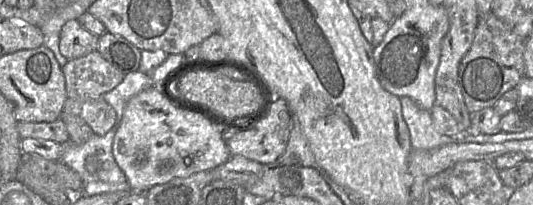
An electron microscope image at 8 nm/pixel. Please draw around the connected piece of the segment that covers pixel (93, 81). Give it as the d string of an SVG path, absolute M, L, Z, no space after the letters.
M98 50L83 57L70 59L62 67L66 82L66 100L63 114L71 114L81 117L99 136L105 135L116 122L116 112L104 99L103 95L124 79L125 73L109 63Z

